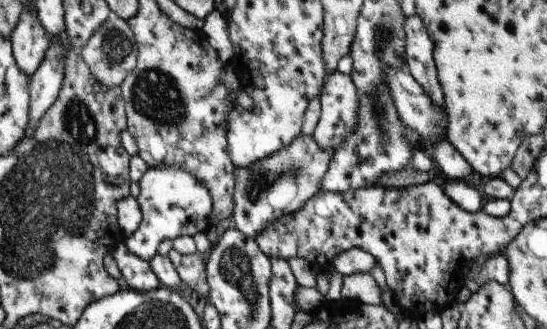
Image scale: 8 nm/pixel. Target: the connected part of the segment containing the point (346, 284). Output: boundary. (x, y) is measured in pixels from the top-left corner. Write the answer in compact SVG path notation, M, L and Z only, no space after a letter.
M370 272L343 275L341 279L341 299L358 304L380 304L380 291Z

